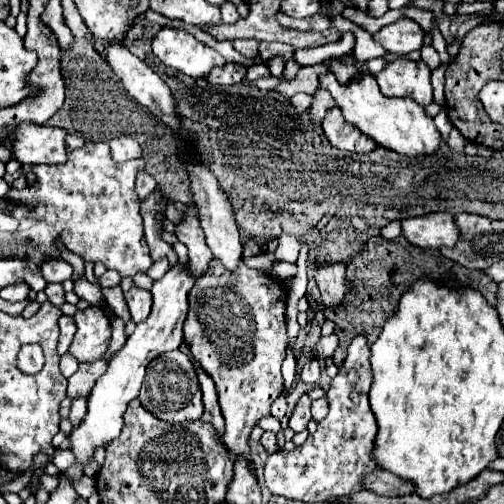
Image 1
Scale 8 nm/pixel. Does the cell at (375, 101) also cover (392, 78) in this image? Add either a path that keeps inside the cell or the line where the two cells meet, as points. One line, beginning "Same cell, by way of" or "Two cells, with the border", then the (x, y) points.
Two cells, with the border (374, 76), (379, 85), (379, 90), (386, 97), (407, 97), (424, 107)

